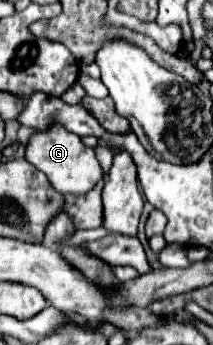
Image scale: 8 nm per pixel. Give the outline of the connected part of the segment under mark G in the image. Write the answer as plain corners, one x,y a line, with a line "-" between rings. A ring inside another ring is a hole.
51,125
45,131
35,131
29,137
27,149
25,149
25,159
35,165
39,171
47,175
51,185
59,193
75,193
83,195
93,189
93,185
103,177
103,171
99,167
99,161
95,159
93,149
87,149
81,141
79,135
69,133
63,125

